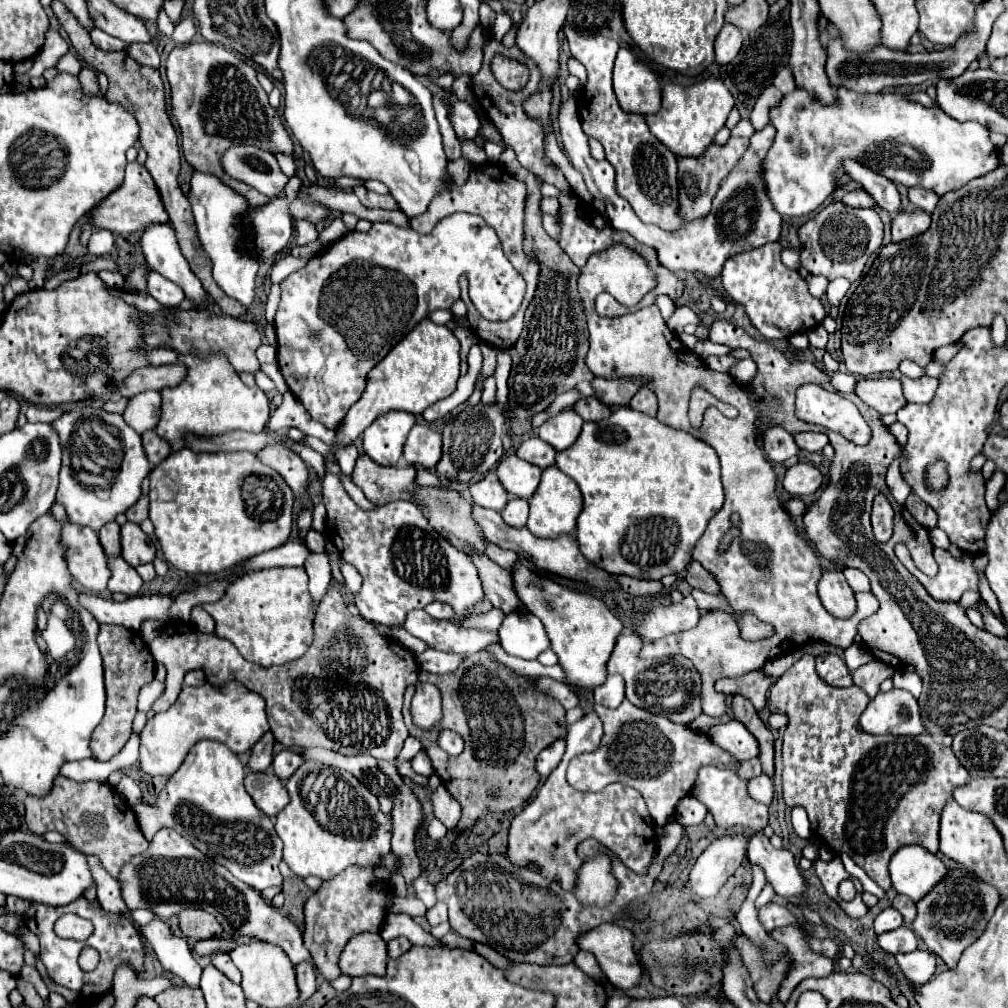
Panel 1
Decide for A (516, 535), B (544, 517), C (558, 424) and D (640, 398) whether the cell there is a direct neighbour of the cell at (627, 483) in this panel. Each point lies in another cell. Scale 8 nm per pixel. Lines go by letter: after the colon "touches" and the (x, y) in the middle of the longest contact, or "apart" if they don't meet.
A: touches (587, 559)
B: touches (579, 490)
C: touches (575, 439)
D: touches (642, 412)

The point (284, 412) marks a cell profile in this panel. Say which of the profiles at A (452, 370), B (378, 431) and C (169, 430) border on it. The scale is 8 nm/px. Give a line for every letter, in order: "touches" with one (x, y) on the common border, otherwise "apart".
A: touches (333, 439)
B: apart
C: touches (268, 418)

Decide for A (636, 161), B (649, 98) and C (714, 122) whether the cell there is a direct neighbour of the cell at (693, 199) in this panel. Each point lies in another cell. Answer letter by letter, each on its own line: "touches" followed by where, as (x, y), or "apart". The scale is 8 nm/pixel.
A: touches (678, 191)
B: apart
C: touches (698, 154)

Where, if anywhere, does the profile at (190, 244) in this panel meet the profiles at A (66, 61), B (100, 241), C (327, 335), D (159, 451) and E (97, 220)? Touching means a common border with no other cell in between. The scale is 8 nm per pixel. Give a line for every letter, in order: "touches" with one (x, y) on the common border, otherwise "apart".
A: touches (76, 54)
B: apart
C: apart
D: apart
E: touches (158, 191)

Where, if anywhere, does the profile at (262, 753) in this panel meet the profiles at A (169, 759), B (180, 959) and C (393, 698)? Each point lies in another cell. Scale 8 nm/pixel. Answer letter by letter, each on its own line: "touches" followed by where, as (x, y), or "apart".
A: touches (259, 739)
B: apart
C: touches (272, 735)

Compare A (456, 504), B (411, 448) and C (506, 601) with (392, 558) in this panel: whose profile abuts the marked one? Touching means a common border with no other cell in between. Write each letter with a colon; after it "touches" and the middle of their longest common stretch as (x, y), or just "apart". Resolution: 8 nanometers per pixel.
A: touches (438, 531)
B: apart
C: touches (477, 574)

